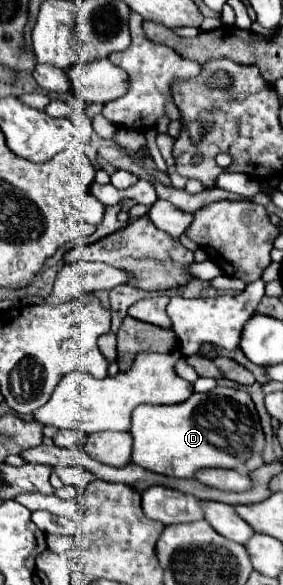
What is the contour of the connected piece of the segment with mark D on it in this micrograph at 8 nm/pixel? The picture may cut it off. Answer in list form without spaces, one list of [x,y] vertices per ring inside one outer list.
[[[217,386],[215,390],[205,394],[193,394],[187,402],[173,406],[141,404],[133,410],[129,432],[133,436],[133,462],[151,472],[175,478],[195,478],[195,472],[203,468],[239,468],[253,454],[263,454],[265,448],[263,428],[251,396],[239,388],[223,386]]]

